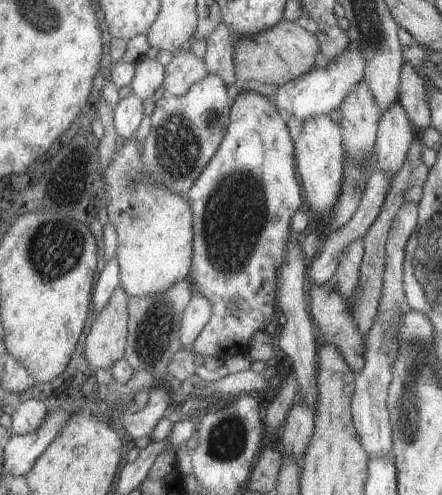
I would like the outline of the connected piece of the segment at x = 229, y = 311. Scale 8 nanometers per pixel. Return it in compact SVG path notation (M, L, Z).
M243 91L239 92L237 98L232 103L230 108L230 123L227 127L223 142L220 144L219 149L209 164L203 169L199 178L195 181L195 185L191 187L187 198L189 201L189 207L191 207L193 215L193 239L194 239L194 255L192 258L192 267L188 276L189 283L192 285L194 291L199 291L203 297L209 303L211 303L211 318L203 331L199 333L197 339L193 345L193 351L200 356L210 356L223 362L227 357L232 357L237 354L243 354L249 352L249 343L255 334L265 329L269 323L275 321L278 318L279 303L277 303L277 277L279 277L279 267L287 255L287 243L291 241L291 217L301 209L304 205L303 197L301 197L301 185L297 183L297 175L295 175L295 147L291 139L289 129L286 125L286 119L277 113L277 107L275 103L257 93L257 91Z

